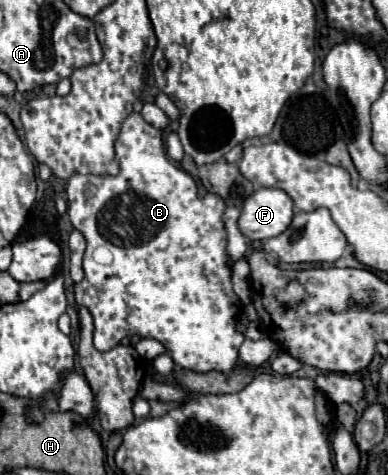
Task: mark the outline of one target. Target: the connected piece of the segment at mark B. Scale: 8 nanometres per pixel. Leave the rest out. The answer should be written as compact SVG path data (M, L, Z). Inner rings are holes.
M131 112L121 130L119 136L115 140L115 160L119 164L119 174L115 176L95 176L95 174L73 174L67 180L67 202L69 202L69 218L75 230L79 230L85 240L87 240L87 250L83 256L83 270L85 270L85 278L75 284L75 300L79 306L87 306L93 314L93 322L95 322L95 332L93 332L93 344L97 350L107 352L113 346L117 346L125 336L131 334L139 334L143 338L153 338L157 342L161 342L167 350L167 354L173 358L173 362L179 368L185 370L193 370L193 372L229 372L237 358L239 358L239 348L245 340L243 334L239 334L235 330L235 322L239 318L239 310L241 310L241 302L235 296L233 288L231 288L231 266L229 260L225 256L225 246L227 246L227 232L225 226L221 222L221 214L225 210L225 202L215 196L215 194L205 194L205 198L197 196L197 184L191 178L191 174L187 174L185 170L177 168L165 154L163 148L163 132L155 126L151 126L149 122L143 120L143 116L139 112Z

